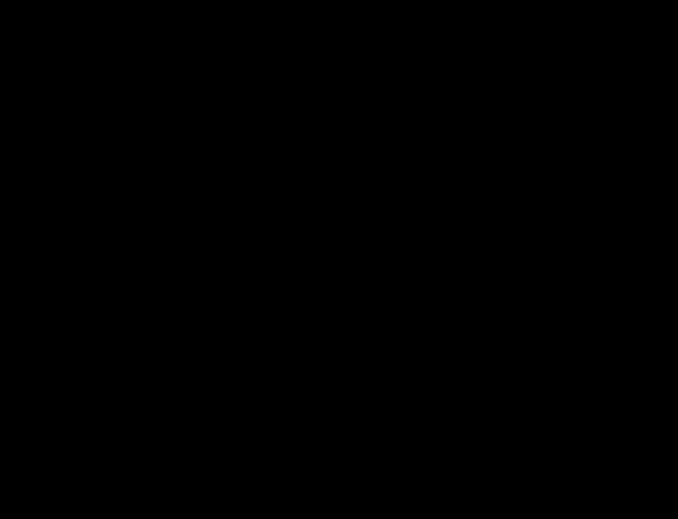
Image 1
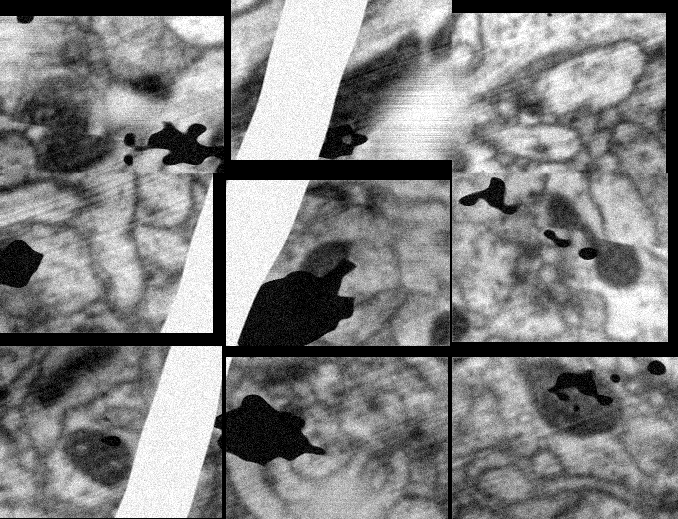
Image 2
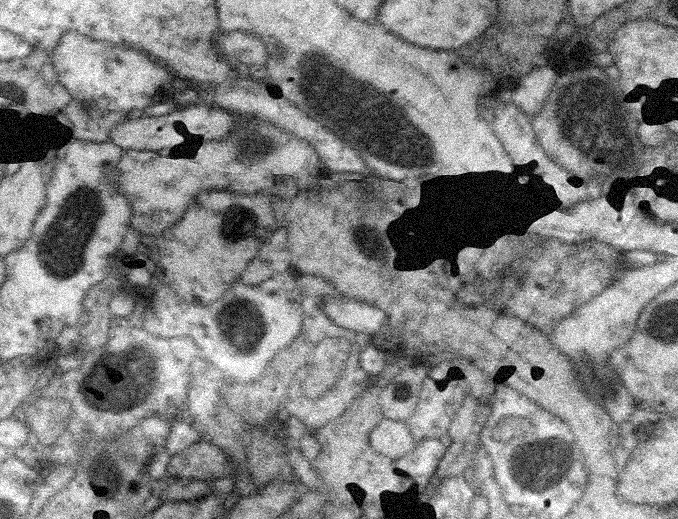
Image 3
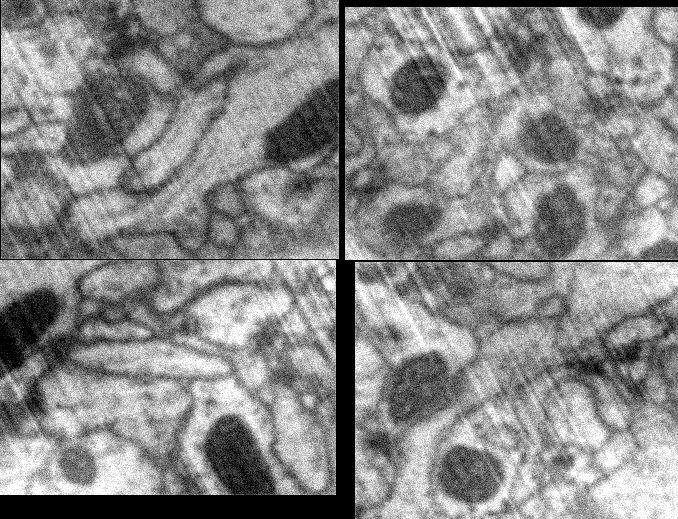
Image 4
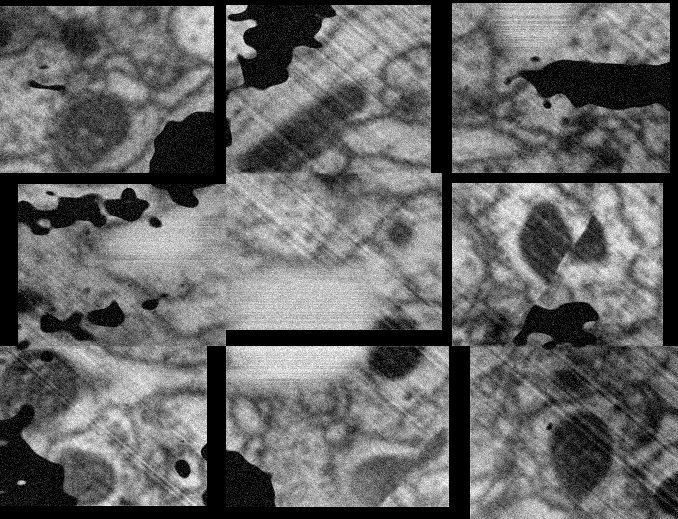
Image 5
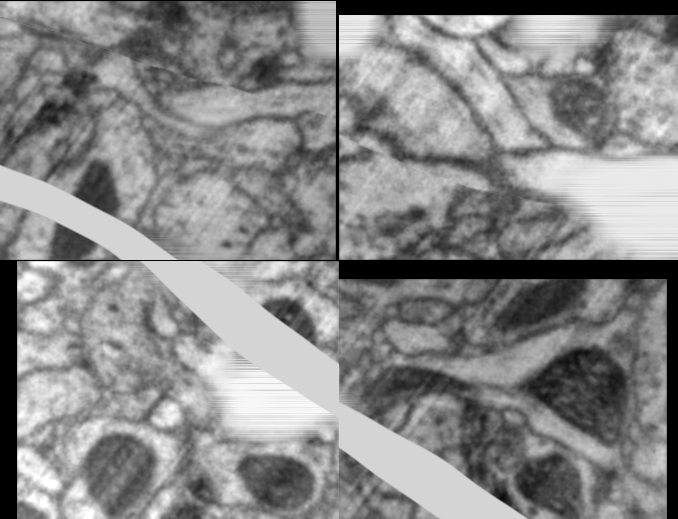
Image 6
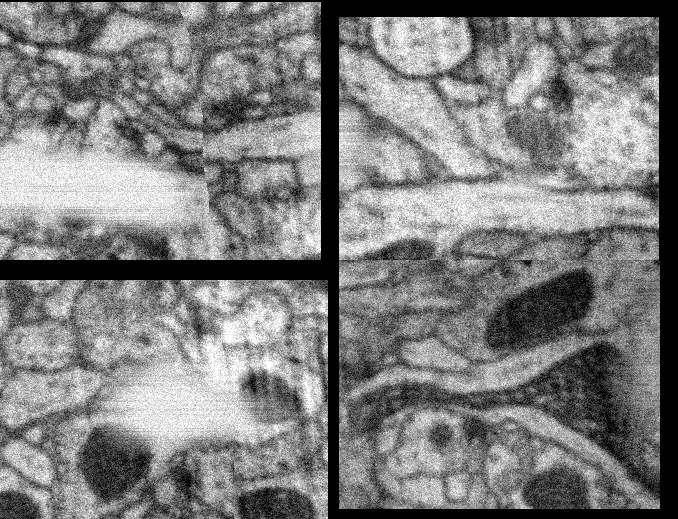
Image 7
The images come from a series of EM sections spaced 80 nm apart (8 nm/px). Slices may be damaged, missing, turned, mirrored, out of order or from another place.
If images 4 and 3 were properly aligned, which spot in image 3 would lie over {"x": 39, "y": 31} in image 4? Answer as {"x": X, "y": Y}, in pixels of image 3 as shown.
{"x": 657, "y": 36}

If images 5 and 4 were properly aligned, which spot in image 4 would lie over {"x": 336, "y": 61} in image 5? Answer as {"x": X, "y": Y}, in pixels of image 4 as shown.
{"x": 26, "y": 275}

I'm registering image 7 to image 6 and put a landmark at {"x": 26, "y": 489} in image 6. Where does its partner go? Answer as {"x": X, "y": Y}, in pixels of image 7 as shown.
{"x": 20, "y": 481}

